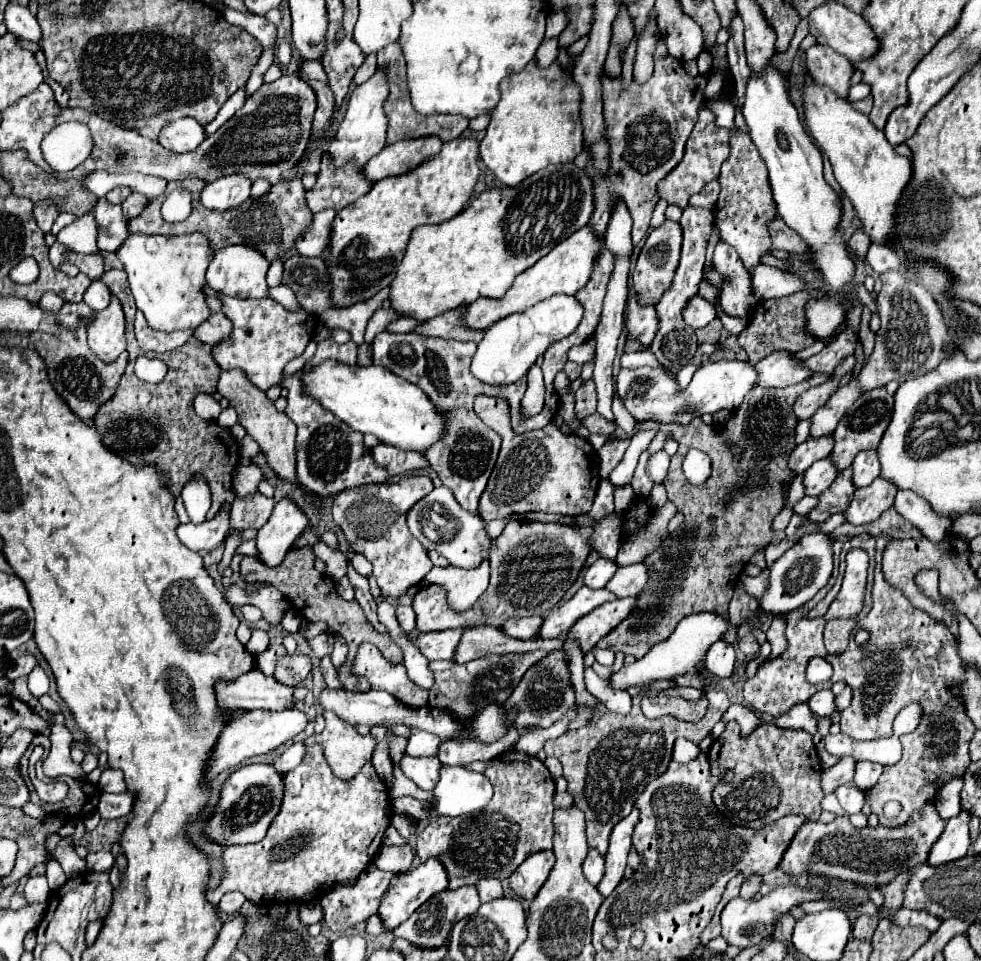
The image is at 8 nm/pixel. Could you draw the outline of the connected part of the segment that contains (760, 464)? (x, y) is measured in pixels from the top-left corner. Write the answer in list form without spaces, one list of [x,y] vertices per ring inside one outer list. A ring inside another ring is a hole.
[[[816,372],[810,380],[790,388],[752,388],[744,404],[734,410],[726,424],[712,426],[704,424],[700,418],[694,418],[688,426],[680,426],[678,422],[662,424],[648,452],[654,454],[660,450],[666,434],[680,444],[678,452],[672,456],[664,488],[668,500],[684,514],[684,524],[662,542],[660,552],[652,552],[644,560],[650,570],[650,582],[640,592],[636,610],[608,632],[596,648],[642,658],[656,642],[672,634],[680,618],[706,610],[728,614],[732,598],[730,584],[740,576],[744,564],[772,540],[784,538],[782,532],[772,530],[772,520],[784,506],[784,486],[792,484],[794,478],[792,470],[788,470],[788,454],[796,448],[794,436],[798,418],[794,414],[794,402],[802,392],[822,384],[828,377]],[[732,444],[742,450],[738,458],[734,458],[730,450]],[[692,448],[712,458],[712,476],[702,486],[688,484],[682,472],[682,460]]]

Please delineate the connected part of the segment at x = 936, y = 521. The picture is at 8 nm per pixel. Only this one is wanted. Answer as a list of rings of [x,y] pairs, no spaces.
[[[900,490],[896,494],[894,508],[908,522],[912,522],[924,536],[928,536],[934,542],[942,540],[952,526],[950,518],[942,518],[942,516],[934,514],[934,510],[928,506],[928,502],[924,502],[918,494],[914,494],[910,490]]]

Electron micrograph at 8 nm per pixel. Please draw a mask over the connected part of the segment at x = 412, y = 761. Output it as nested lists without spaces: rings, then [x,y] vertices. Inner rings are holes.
[[[406,754],[400,762],[400,768],[422,790],[434,790],[442,764],[438,758],[412,758]]]

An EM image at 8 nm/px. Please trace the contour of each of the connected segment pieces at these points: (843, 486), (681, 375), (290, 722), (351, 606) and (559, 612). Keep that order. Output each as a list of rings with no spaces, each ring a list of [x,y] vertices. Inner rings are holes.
[[[852,468],[838,474],[838,478],[832,482],[828,490],[820,494],[820,502],[814,510],[808,512],[808,516],[816,522],[824,522],[834,512],[844,512],[848,508],[848,502],[852,500],[856,486],[852,486]]]
[[[688,363],[678,371],[676,374],[676,380],[681,389],[685,389],[687,387],[696,370],[697,367],[694,364]]]
[[[290,708],[290,710],[282,710],[282,712],[274,712],[274,710],[252,710],[248,714],[244,714],[242,718],[234,718],[224,732],[220,734],[216,748],[212,752],[212,758],[208,762],[208,770],[206,770],[206,778],[212,780],[214,776],[218,776],[222,770],[234,768],[238,764],[242,764],[244,760],[252,758],[252,756],[260,756],[266,752],[276,750],[280,744],[292,740],[296,734],[304,732],[304,728],[308,726],[310,718],[298,710],[298,708]]]
[[[300,546],[300,548],[292,548],[284,562],[276,568],[270,568],[270,566],[264,566],[264,562],[260,562],[258,558],[254,556],[244,556],[242,558],[242,568],[246,570],[246,582],[268,582],[272,586],[276,586],[284,598],[288,600],[288,604],[292,606],[292,610],[308,620],[308,622],[326,622],[326,634],[334,634],[334,636],[340,636],[346,640],[350,652],[348,652],[346,664],[342,666],[338,678],[342,682],[342,686],[346,690],[352,690],[352,692],[366,692],[370,688],[370,682],[364,680],[364,678],[356,678],[356,674],[352,674],[352,665],[356,652],[358,652],[358,646],[364,644],[364,642],[370,642],[374,644],[386,660],[398,664],[402,662],[402,650],[390,640],[388,634],[380,634],[378,630],[372,630],[372,624],[366,620],[362,608],[356,604],[356,600],[352,601],[342,600],[336,592],[336,586],[334,586],[334,580],[320,574],[316,568],[314,568],[314,554],[310,550],[310,546]],[[332,592],[334,592],[334,598],[332,598]]]
[[[582,586],[568,602],[564,602],[560,608],[552,610],[546,614],[544,624],[540,628],[540,638],[556,638],[560,634],[564,634],[566,630],[570,630],[570,626],[574,626],[584,614],[592,612],[594,608],[602,606],[608,600],[614,600],[616,596],[608,590],[608,588],[600,588],[600,590],[588,590],[586,586]]]

